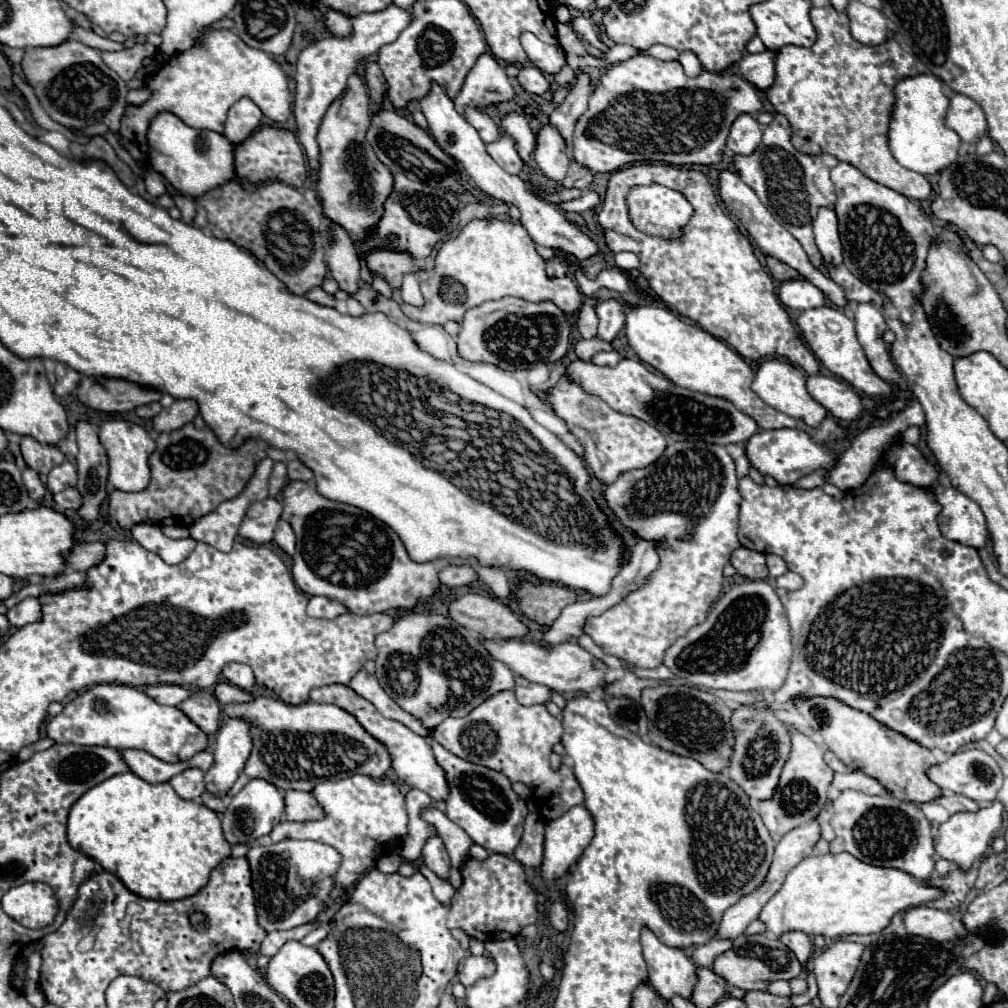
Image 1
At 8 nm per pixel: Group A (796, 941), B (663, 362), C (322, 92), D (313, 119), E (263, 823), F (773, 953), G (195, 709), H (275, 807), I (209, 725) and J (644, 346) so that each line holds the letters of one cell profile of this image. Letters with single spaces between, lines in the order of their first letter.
A
B J
C D
E H
F
G I

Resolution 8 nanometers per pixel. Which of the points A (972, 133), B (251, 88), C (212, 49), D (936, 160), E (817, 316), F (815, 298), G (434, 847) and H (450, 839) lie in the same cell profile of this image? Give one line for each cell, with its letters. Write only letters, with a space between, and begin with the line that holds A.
A
B C
D
E
F
G
H

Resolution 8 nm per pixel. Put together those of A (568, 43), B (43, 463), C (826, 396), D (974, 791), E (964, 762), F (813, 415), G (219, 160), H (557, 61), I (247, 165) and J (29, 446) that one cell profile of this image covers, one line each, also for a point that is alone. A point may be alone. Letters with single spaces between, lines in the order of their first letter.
A
B J
C
D E
F
G
H
I

